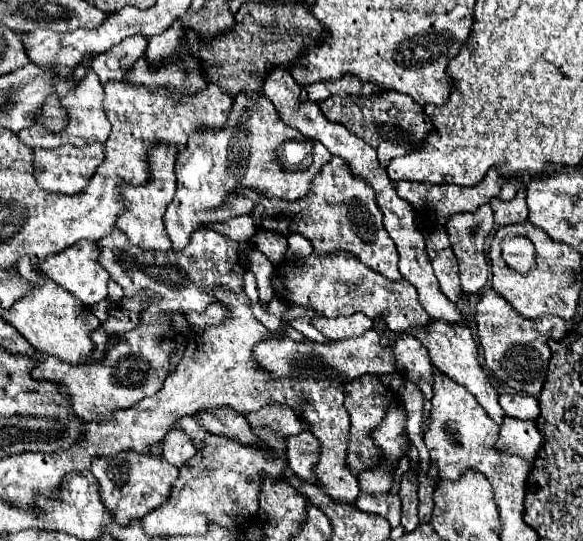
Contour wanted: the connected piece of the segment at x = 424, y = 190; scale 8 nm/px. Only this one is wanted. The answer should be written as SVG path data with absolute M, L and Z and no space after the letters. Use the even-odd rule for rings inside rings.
M491 169L487 173L487 177L475 187L459 187L457 189L457 185L423 185L423 183L407 183L407 181L403 181L395 189L397 189L397 195L401 199L407 199L421 215L425 215L425 217L433 215L435 221L439 225L443 225L443 223L447 223L447 215L455 215L459 211L475 211L475 207L479 207L479 205L487 203L491 197L495 197L501 191L501 179L499 179L497 171Z

